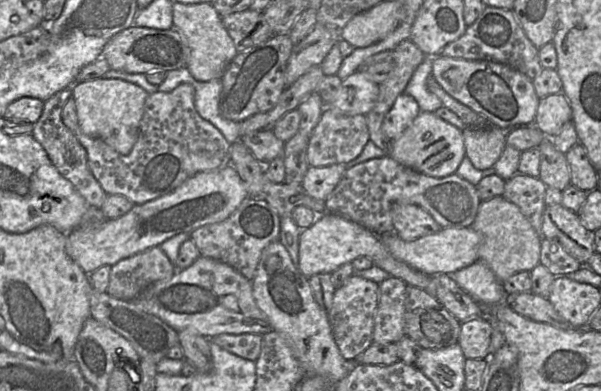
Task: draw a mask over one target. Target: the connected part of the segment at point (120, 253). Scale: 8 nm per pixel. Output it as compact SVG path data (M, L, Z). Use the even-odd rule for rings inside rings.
M229 165L199 172L184 181L172 192L143 204L135 204L125 215L109 219L95 230L75 229L68 233L67 254L90 275L101 266L113 266L122 259L149 248L160 246L167 239L228 218L248 196L243 181Z

